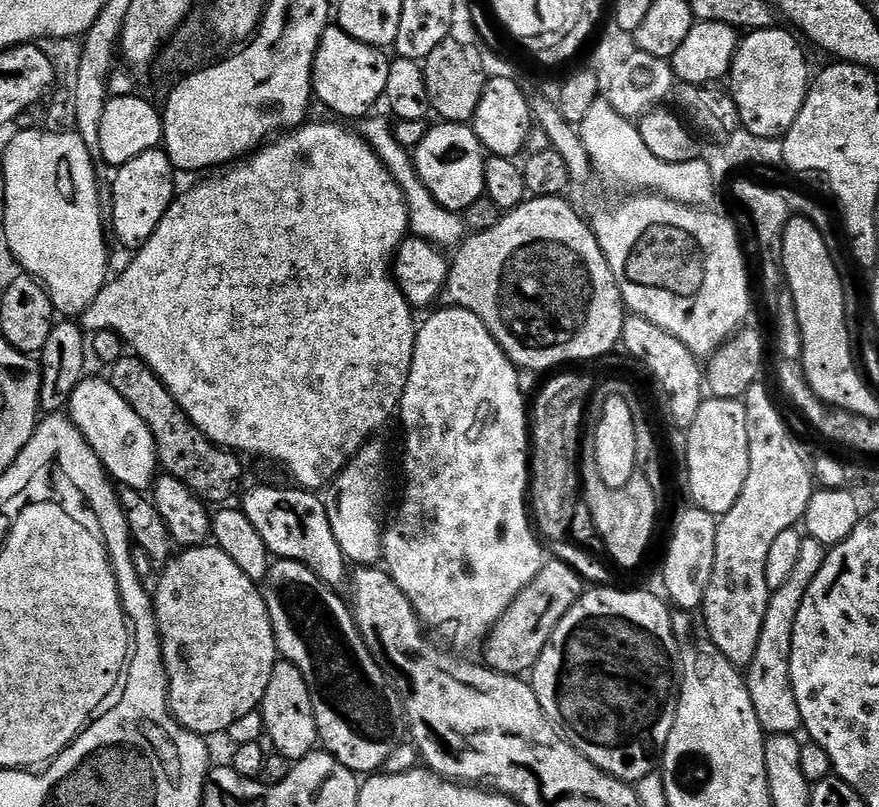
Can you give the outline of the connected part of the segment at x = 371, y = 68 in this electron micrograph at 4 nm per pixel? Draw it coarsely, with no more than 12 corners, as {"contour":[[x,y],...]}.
{"contour":[[322,34],[312,91],[345,121],[384,100],[387,51]]}

